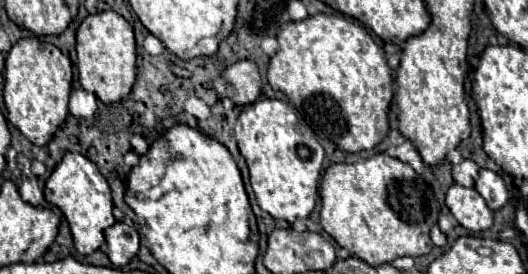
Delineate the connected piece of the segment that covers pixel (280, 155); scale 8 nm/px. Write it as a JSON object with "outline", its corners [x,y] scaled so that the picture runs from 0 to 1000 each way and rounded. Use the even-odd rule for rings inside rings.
{"outline":[[[494,361],[479,383],[468,383],[449,434],[445,500],[453,551],[468,588],[475,682],[491,755],[513,792],[540,799],[547,814],[581,799],[600,741],[600,661],[616,558],[600,522],[593,471],[568,438],[557,391],[532,361]],[[566,529],[589,544],[585,580],[566,573]]]}

